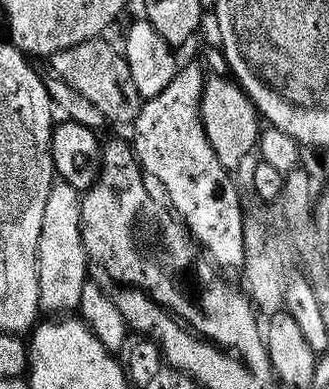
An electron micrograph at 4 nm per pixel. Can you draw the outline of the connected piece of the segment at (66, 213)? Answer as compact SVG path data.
M56 181L49 192L49 200L45 200L45 216L41 219L41 240L37 240L37 288L39 289L39 308L40 311L49 313L51 316L63 316L68 312L74 311L81 300L81 288L88 282L89 275L87 273L87 257L85 256L85 244L81 238L81 194L69 184Z

